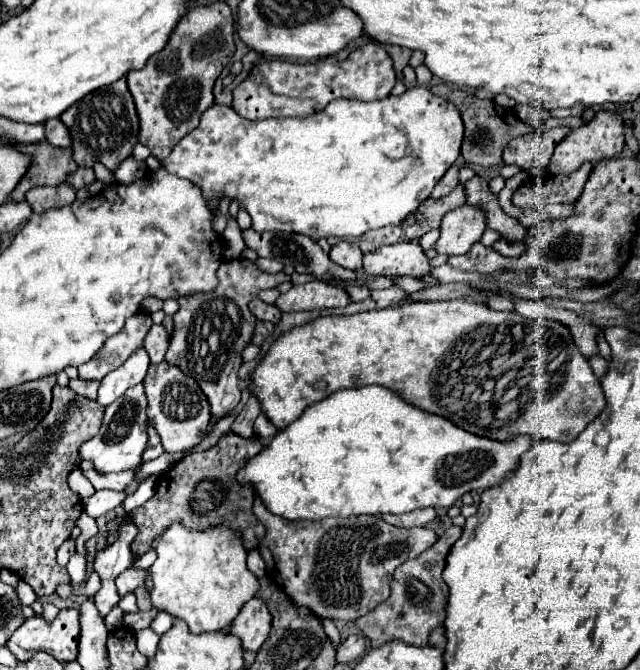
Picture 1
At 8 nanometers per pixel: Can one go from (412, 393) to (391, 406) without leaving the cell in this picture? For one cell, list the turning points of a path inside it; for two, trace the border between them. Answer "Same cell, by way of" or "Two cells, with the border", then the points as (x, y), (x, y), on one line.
Two cells, with the border (374, 385), (384, 386), (385, 389), (393, 390), (397, 397), (404, 399), (409, 405), (431, 414)

